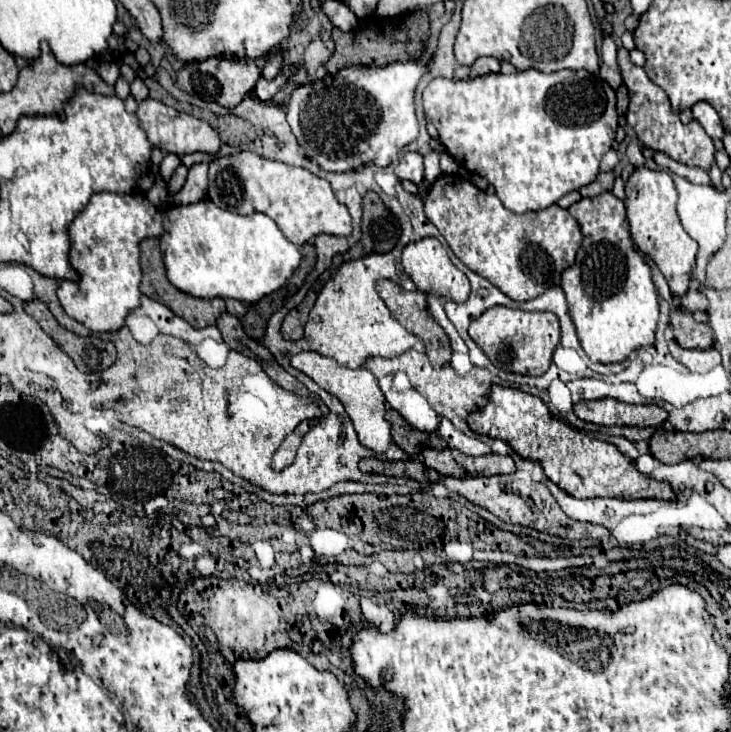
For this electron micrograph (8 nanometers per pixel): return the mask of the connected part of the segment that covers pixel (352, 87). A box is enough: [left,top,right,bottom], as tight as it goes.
[285,60,425,172]

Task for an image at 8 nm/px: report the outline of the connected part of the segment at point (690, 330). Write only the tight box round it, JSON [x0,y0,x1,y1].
[671,308,713,350]

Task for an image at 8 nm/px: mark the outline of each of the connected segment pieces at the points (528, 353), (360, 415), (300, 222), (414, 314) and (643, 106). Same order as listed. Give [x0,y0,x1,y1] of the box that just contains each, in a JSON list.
[[469,306,561,376],[291,352,391,454],[209,150,353,246],[377,280,453,368],[617,48,715,172]]

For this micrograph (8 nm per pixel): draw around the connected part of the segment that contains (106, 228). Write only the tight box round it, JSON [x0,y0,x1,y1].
[57,192,161,332]

